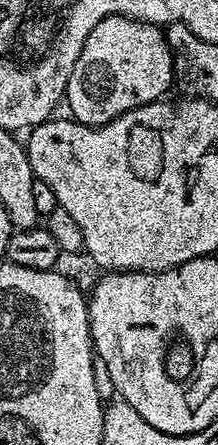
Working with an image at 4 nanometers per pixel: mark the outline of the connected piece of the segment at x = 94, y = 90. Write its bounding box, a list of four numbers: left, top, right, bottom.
[66,16,174,128]

